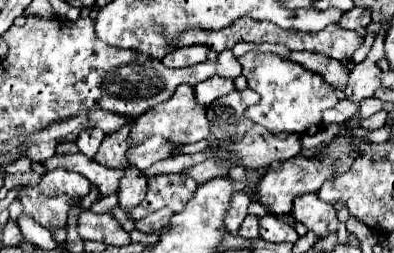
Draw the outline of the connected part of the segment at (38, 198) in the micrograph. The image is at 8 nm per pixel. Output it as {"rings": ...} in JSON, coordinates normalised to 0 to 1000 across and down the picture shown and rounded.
{"rings":[[[140,668],[140,676],[114,684],[104,700],[99,731],[58,739],[43,779],[48,779],[53,810],[58,810],[58,842],[79,850],[99,889],[109,889],[114,905],[140,921],[145,905],[165,897],[170,834],[180,826],[180,794],[216,779],[226,763],[226,747],[231,747],[231,723],[211,692],[180,684],[180,676],[165,676],[165,668]]]}

